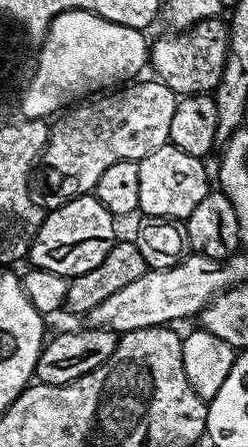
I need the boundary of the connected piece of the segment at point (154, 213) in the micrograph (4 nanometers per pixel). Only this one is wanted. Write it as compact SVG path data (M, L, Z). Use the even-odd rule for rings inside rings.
M171 144L154 148L154 152L140 159L138 168L138 204L139 213L148 218L170 218L186 220L201 200L206 200L210 192L208 170L205 159L190 156L182 148Z

